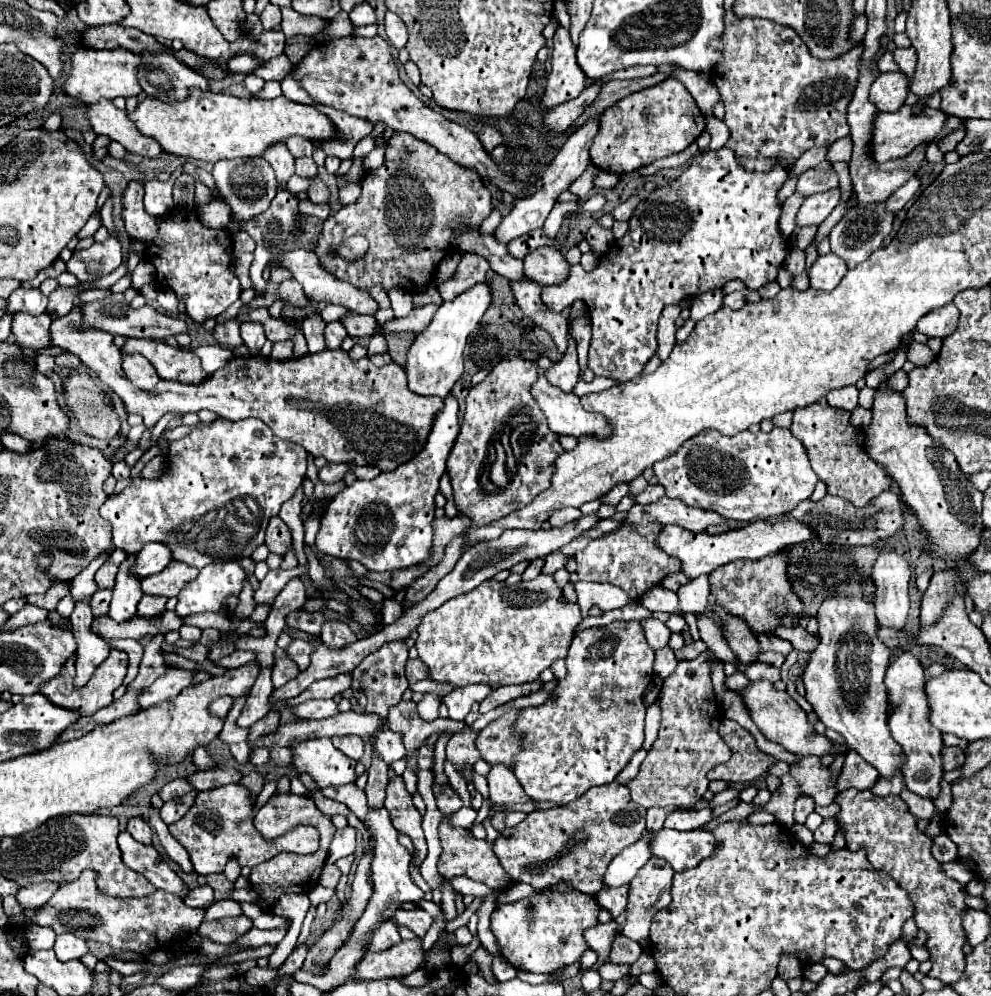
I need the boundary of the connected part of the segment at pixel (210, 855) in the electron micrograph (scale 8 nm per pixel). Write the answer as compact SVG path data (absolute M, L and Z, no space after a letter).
M238 783L222 785L210 791L200 791L188 813L180 821L170 825L172 837L188 851L194 871L198 875L222 873L226 861L232 855L238 859L240 867L254 867L282 851L314 853L318 849L318 831L314 827L296 827L276 841L264 841L252 825L252 805L254 799L250 797L250 791L246 787Z

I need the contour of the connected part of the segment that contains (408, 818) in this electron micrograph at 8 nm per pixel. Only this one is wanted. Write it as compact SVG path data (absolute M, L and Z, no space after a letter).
M400 775L392 777L386 785L386 801L384 807L390 811L392 817L392 825L396 827L396 831L408 835L416 847L416 857L414 863L420 865L426 857L426 839L424 839L424 831L422 831L422 815L420 811L414 807L410 793L404 787L404 781Z

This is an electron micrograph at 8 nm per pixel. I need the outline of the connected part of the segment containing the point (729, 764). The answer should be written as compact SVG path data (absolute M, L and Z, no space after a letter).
M722 719L720 735L732 751L732 757L708 771L708 779L724 779L730 783L746 783L764 775L778 759L760 751L750 731L732 719Z

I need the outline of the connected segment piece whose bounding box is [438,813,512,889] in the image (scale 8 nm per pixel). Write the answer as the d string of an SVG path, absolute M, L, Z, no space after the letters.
M444 815L442 825L440 825L440 843L442 843L442 855L438 861L438 871L440 875L449 881L456 875L468 875L474 881L482 881L492 889L506 889L508 885L512 885L512 879L508 877L508 873L502 869L498 857L494 855L490 843L484 839L476 839L470 829L462 829L462 827L452 827L450 823L450 815Z

